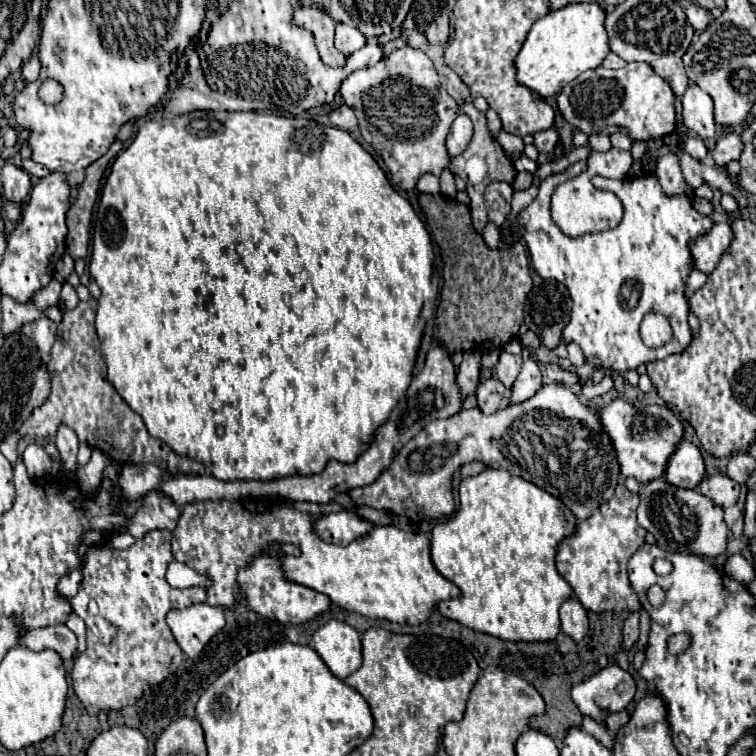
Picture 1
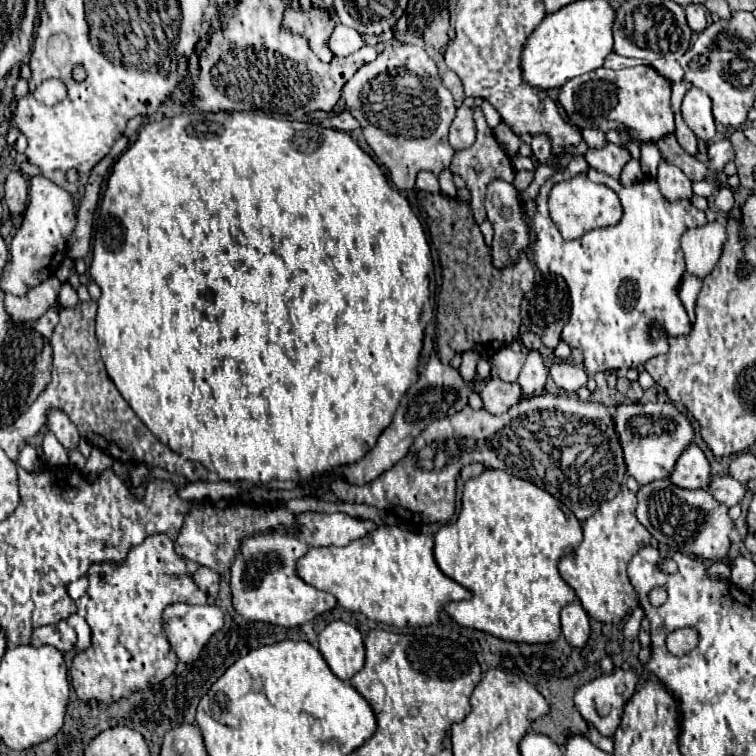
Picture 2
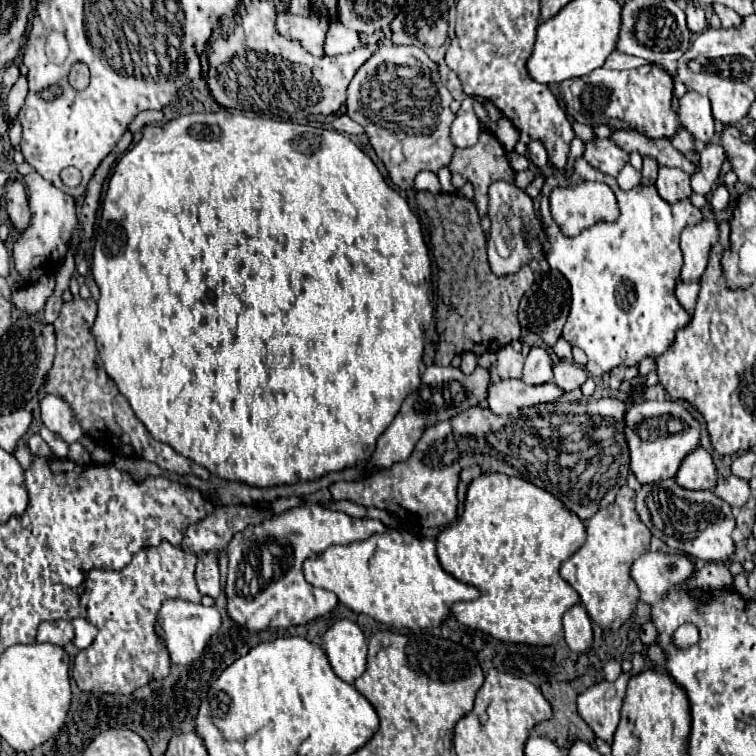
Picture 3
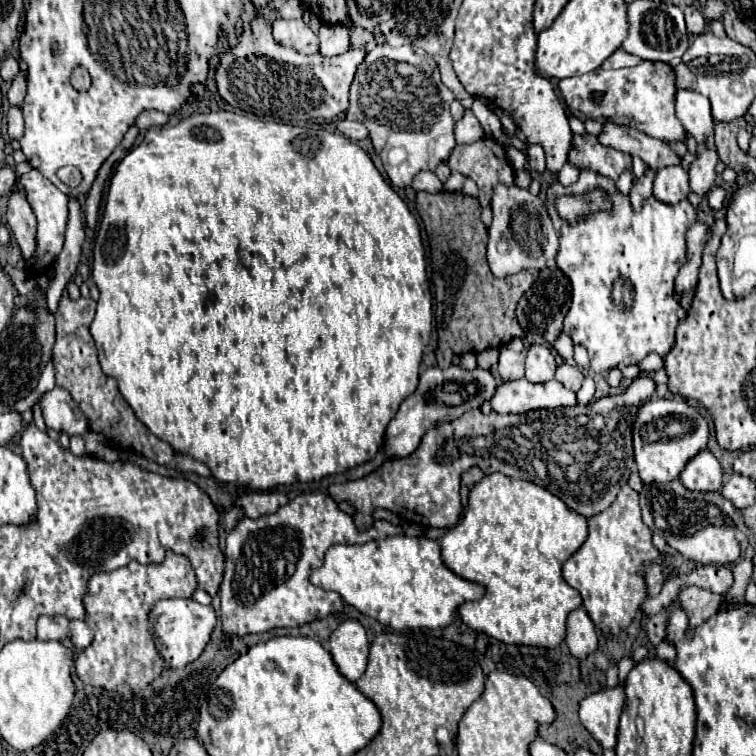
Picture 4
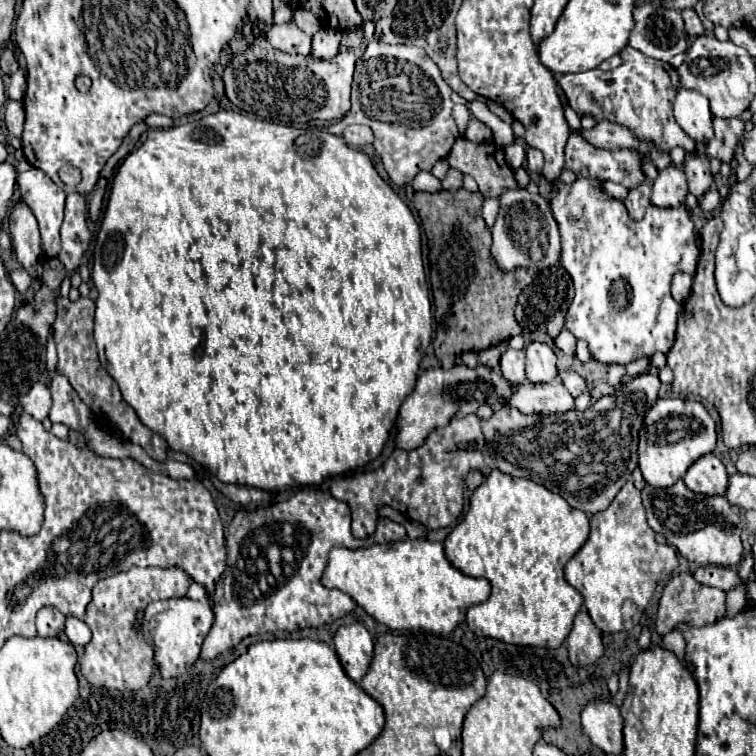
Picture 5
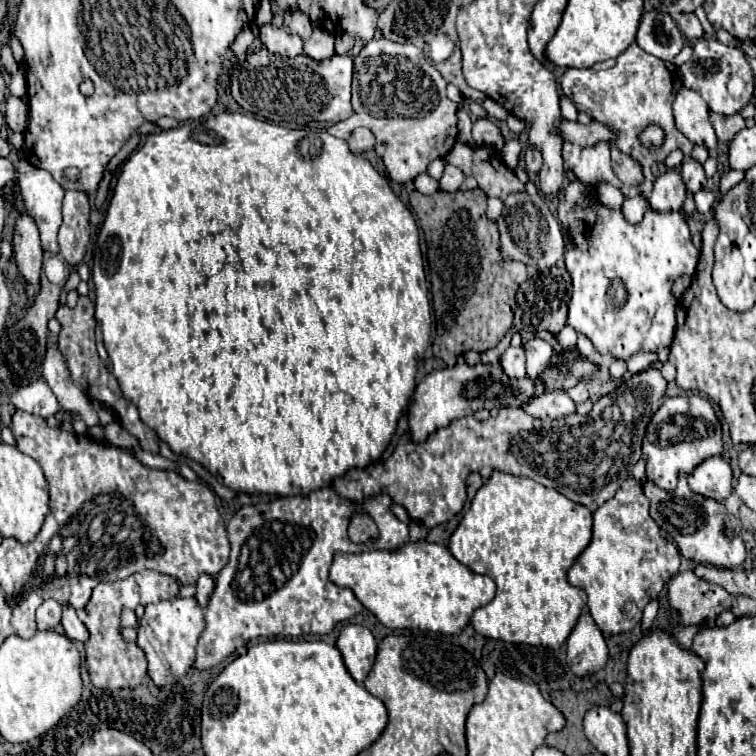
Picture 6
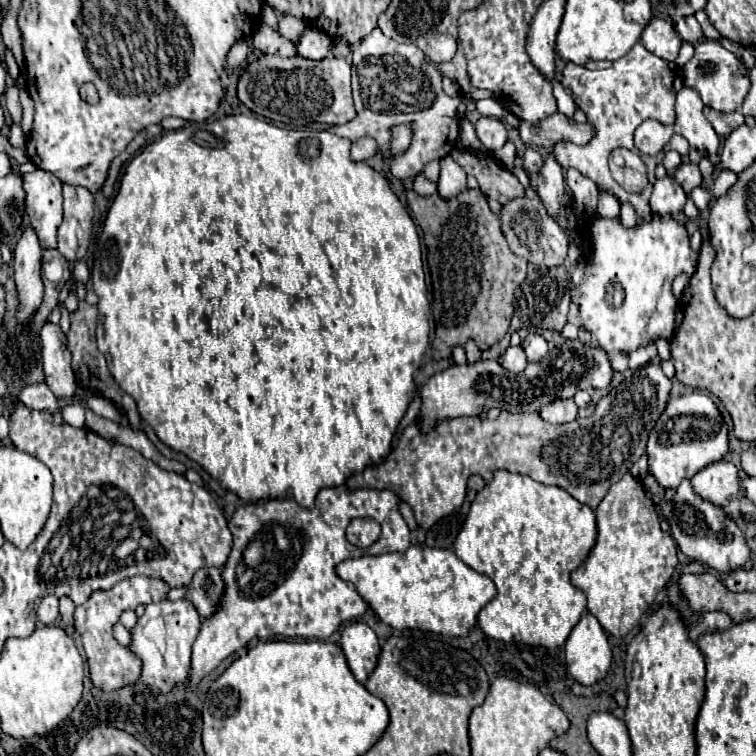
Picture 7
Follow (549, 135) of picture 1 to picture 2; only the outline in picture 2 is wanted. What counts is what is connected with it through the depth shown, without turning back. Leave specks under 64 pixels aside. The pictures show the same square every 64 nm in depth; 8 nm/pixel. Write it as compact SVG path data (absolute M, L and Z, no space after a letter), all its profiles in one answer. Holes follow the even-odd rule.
M534 134L530 146L532 146L532 152L538 158L538 162L546 162L552 156L552 140L546 134Z

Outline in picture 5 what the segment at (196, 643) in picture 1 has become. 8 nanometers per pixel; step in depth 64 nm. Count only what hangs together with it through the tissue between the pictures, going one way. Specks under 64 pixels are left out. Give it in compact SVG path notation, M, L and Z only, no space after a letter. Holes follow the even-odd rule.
M170 598L152 602L146 608L144 622L148 624L148 632L152 636L154 658L158 662L158 670L162 676L180 676L184 674L200 656L202 642L206 640L212 624L214 612L208 602L196 602L190 598Z

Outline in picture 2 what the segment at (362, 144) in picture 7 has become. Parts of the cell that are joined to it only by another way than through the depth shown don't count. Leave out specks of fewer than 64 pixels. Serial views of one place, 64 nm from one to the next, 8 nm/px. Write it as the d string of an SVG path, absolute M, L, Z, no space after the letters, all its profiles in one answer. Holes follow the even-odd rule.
M342 110L340 114L334 114L334 116L330 118L330 122L332 122L332 126L334 126L336 130L344 130L344 132L356 130L356 128L360 126L358 120L356 120L348 110Z

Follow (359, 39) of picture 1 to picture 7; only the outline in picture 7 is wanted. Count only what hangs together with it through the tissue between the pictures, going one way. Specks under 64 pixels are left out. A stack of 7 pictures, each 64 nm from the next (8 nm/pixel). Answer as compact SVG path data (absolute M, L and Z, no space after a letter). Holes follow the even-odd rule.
M308 30L298 44L298 54L310 60L324 60L330 54L332 38L322 30Z

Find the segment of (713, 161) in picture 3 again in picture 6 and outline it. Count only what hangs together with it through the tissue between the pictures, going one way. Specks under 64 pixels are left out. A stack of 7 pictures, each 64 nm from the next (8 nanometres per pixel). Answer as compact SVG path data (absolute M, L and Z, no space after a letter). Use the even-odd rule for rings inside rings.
M690 158L690 160L686 160L686 162L682 164L680 174L682 174L682 178L684 178L686 188L688 188L692 194L696 194L698 190L702 190L702 188L706 186L704 168L702 168L702 164L700 164L698 160L694 160L694 158Z

